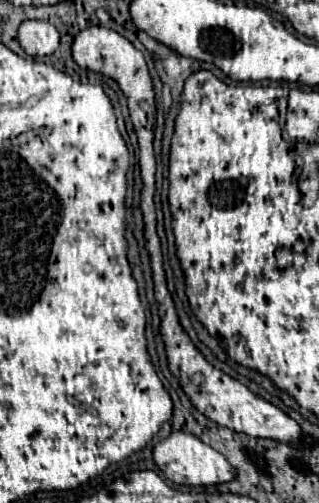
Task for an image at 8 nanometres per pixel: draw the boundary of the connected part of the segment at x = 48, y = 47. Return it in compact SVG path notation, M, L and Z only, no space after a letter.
M23 21L19 27L19 43L31 57L47 57L59 47L59 31L49 21Z

